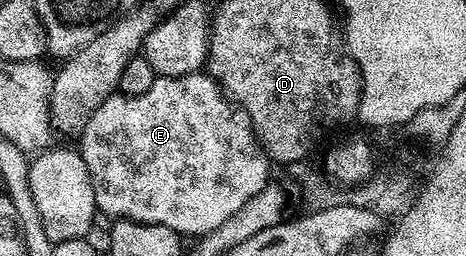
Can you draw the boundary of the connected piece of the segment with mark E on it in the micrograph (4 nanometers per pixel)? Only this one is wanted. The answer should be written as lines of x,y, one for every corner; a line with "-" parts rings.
204,71
192,72
186,76
157,76
154,85
139,96
114,94
107,97
103,106
99,106
99,110
95,110
95,114
91,114
91,118
81,129
79,139
81,139
79,151
91,174
91,186
95,190
98,213
105,215
106,212
109,218
171,226
171,230
180,232
185,238
189,238
189,236
200,238
211,230
215,230
215,226
223,226
223,222
227,222
227,218
231,218
231,214
235,214
235,210
239,210
244,204
251,202
251,198
255,198
255,194
259,194
259,190
263,190
271,180
271,176
269,176
271,161
257,142
257,135
253,133
249,115
230,103
221,87
214,82
212,76

